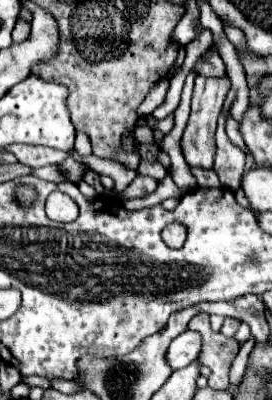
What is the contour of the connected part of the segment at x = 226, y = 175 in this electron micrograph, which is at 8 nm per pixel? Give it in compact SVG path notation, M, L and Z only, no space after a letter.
M228 92L217 121L217 154L213 170L217 172L221 186L235 192L239 188L239 180L245 168L245 152L231 144L225 131L226 117L232 102L233 92Z

